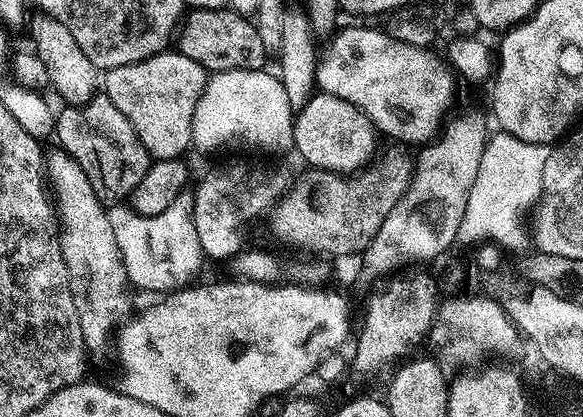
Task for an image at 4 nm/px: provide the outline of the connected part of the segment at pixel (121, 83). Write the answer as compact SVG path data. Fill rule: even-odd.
M167 50L128 66L105 69L104 94L114 103L116 110L132 122L132 130L136 130L151 158L176 160L191 151L194 143L192 118L207 79L206 69L192 62L192 58L177 50Z

